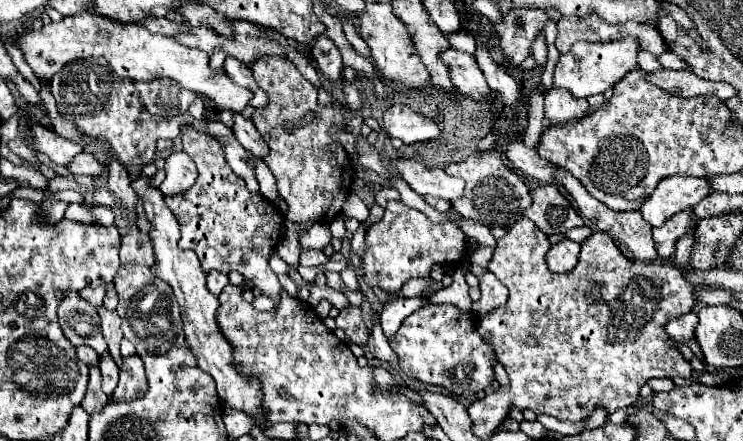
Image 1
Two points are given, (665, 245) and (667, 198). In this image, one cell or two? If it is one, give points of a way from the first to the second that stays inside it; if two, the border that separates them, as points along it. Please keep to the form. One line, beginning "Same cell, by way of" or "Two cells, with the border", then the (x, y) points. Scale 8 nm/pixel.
Two cells, with the border (652, 227), (662, 226), (667, 220), (669, 220), (669, 218), (672, 218), (675, 214), (681, 213), (682, 211), (692, 210)

